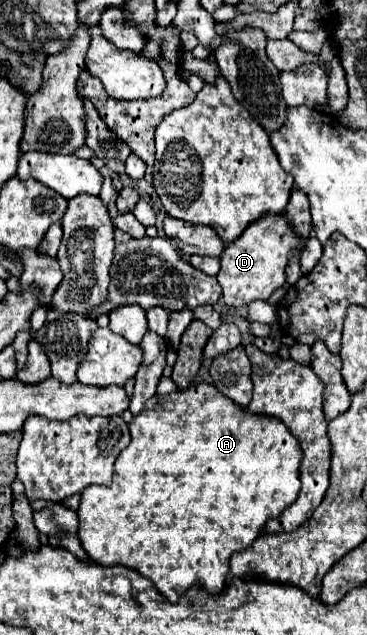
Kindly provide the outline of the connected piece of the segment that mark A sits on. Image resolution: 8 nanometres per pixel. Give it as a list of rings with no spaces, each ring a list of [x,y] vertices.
[[[201,382],[201,384],[191,384],[187,390],[177,390],[167,396],[153,396],[145,402],[145,408],[133,416],[131,424],[131,444],[119,454],[115,460],[115,474],[111,486],[89,486],[81,494],[81,506],[77,510],[81,530],[79,530],[79,540],[89,558],[101,566],[127,566],[137,570],[139,574],[151,578],[151,582],[157,586],[157,590],[169,600],[169,602],[179,602],[179,598],[193,588],[195,584],[201,584],[201,588],[209,594],[217,594],[223,588],[225,582],[225,568],[229,564],[229,558],[233,552],[241,552],[245,548],[251,548],[253,542],[263,534],[261,530],[265,528],[265,522],[271,518],[277,518],[285,508],[289,508],[299,494],[301,488],[301,444],[297,438],[287,430],[285,422],[281,422],[275,416],[267,414],[253,414],[227,396],[223,396],[213,384]]]

